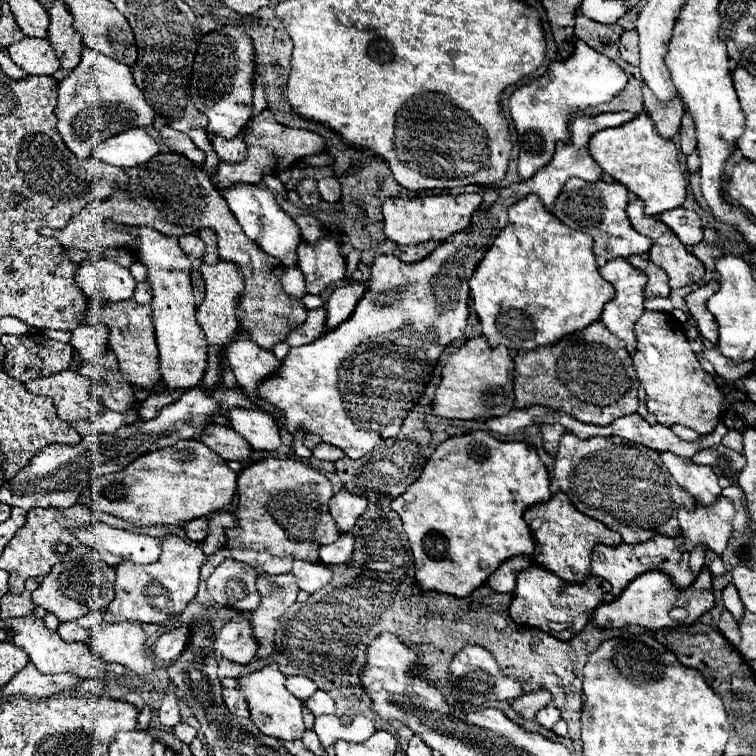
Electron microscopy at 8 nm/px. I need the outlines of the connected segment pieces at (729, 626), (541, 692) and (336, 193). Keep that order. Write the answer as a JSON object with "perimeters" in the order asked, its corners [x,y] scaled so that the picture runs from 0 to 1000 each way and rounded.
{"perimeters":[[[[956,810],[954,812],[954,820],[951,820],[951,833],[954,833],[954,839],[970,852],[970,854],[978,854],[978,849],[980,849],[980,841],[978,841],[978,831],[975,831],[975,823],[972,823],[972,817],[967,815],[967,810]]],[[[710,910],[700,918],[692,918],[689,923],[681,923],[676,934],[681,942],[692,944],[694,950],[705,950],[726,929],[729,929],[729,915],[724,910]]],[[[435,233],[430,238],[422,238],[422,254],[425,254],[425,262],[433,265],[433,267],[446,267],[451,262],[451,243],[446,238],[446,233]]]]}

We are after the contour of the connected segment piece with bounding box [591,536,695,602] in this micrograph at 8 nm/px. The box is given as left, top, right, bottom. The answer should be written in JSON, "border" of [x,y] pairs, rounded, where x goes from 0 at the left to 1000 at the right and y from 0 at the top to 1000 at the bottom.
{"border":[[[864,709],[861,714],[856,714],[851,720],[824,720],[824,717],[819,722],[790,720],[784,725],[782,757],[787,762],[800,765],[808,772],[808,780],[803,783],[803,788],[798,788],[798,796],[813,794],[837,765],[843,765],[845,759],[858,757],[858,754],[874,754],[874,757],[885,759],[896,778],[911,775],[919,767],[919,759],[911,751],[911,733],[901,730],[901,720],[903,720],[903,709]]]}

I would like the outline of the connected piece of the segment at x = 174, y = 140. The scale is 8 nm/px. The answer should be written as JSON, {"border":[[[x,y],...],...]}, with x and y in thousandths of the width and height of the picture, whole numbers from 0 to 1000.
{"border":[[[218,167],[218,169],[213,172],[213,185],[216,185],[216,190],[218,190],[226,201],[242,204],[242,206],[247,206],[253,214],[258,214],[258,217],[266,217],[266,214],[269,214],[269,201],[266,201],[263,196],[258,196],[255,185],[253,185],[247,177]]]}

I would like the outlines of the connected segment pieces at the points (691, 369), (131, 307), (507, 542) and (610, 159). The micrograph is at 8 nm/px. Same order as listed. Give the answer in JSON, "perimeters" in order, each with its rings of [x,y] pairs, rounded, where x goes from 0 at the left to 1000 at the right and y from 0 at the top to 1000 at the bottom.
{"perimeters":[[[[853,410],[840,426],[840,442],[843,466],[837,468],[837,484],[856,519],[858,545],[866,548],[872,561],[903,561],[925,574],[938,574],[951,558],[956,521],[914,466],[903,429],[890,415]]],[[[118,397],[118,418],[115,418],[115,429],[139,429],[147,442],[144,442],[144,460],[152,466],[155,476],[157,476],[157,489],[163,495],[163,500],[181,513],[197,516],[200,521],[205,519],[224,519],[216,511],[216,503],[210,497],[210,466],[208,466],[208,455],[205,455],[205,439],[202,439],[202,429],[200,429],[200,405],[197,402],[181,402],[179,397],[160,397],[160,399],[123,399]]],[[[628,569],[628,571],[620,571],[620,574],[610,574],[610,577],[599,577],[594,582],[589,582],[567,606],[565,616],[560,619],[557,630],[541,643],[541,651],[546,653],[546,661],[520,661],[517,664],[517,672],[528,680],[528,685],[533,688],[533,698],[541,709],[541,720],[544,720],[544,728],[546,728],[546,735],[549,735],[549,765],[552,765],[552,772],[560,783],[567,783],[567,780],[575,780],[575,783],[583,783],[583,786],[602,786],[607,791],[612,788],[620,788],[631,775],[642,772],[647,759],[655,757],[655,751],[668,743],[671,738],[676,735],[684,735],[684,733],[705,733],[705,725],[708,725],[708,717],[705,717],[705,706],[697,696],[697,690],[692,688],[692,677],[710,667],[710,664],[724,664],[729,659],[729,648],[726,648],[726,627],[724,627],[724,616],[716,611],[710,595],[694,585],[663,585],[657,579],[652,579],[647,571],[639,571],[639,569]]],[[[853,146],[824,167],[784,177],[779,185],[779,201],[803,233],[827,243],[853,265],[853,283],[869,286],[880,278],[898,275],[906,267],[909,243],[898,217],[896,193],[888,183],[877,183],[866,175],[866,164],[861,164],[861,153],[856,153]]]]}

